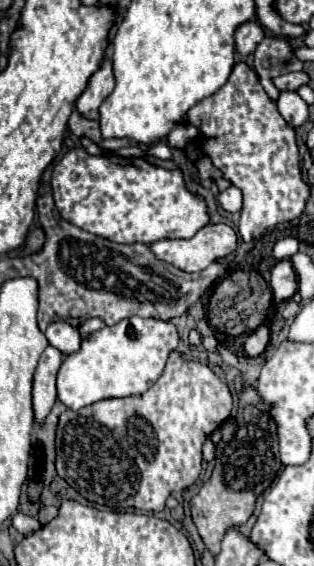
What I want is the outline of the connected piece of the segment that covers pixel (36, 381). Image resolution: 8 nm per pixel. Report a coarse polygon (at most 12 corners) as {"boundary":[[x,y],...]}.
{"boundary":[[47,346],[33,378],[37,422],[57,400],[55,378],[61,360]]}

